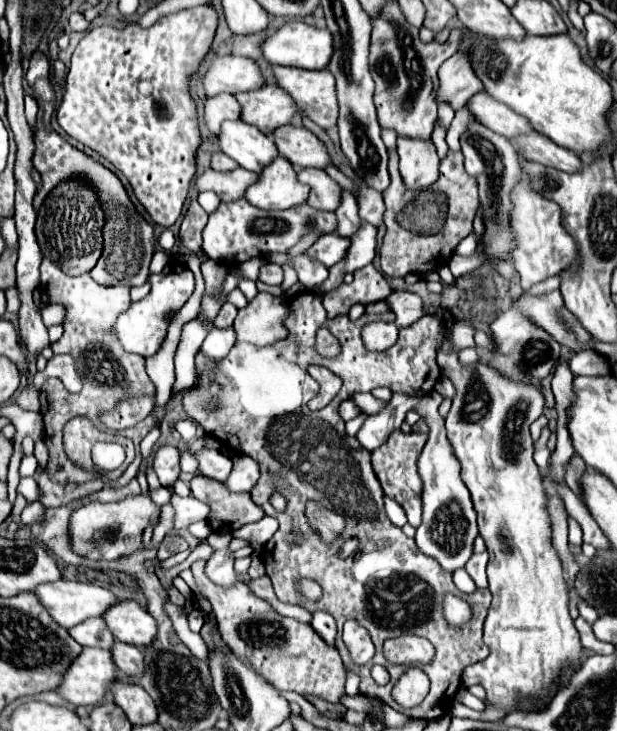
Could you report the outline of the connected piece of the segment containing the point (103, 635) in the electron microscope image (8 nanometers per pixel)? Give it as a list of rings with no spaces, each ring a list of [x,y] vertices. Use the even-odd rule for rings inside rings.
[[[101,617],[87,619],[87,623],[81,623],[79,627],[69,629],[71,637],[79,641],[83,647],[101,647],[101,649],[111,649],[115,643],[115,637],[107,629],[105,621]]]

